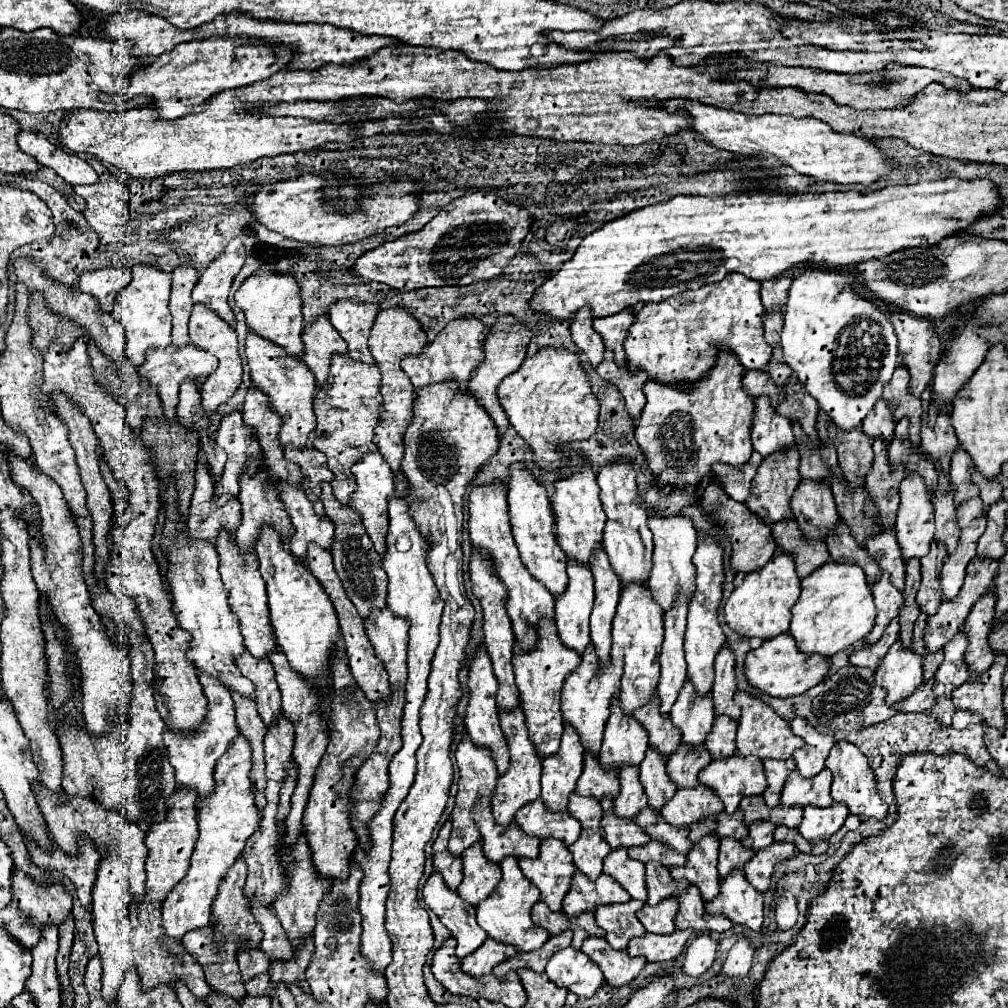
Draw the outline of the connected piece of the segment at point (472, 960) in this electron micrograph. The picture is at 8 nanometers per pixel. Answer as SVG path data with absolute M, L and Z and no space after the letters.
M486 940L476 952L468 954L462 960L462 970L472 976L472 978L482 978L492 974L492 968L502 964L504 960L512 958L514 952L518 952L516 948L508 946L508 944L500 944L496 940Z

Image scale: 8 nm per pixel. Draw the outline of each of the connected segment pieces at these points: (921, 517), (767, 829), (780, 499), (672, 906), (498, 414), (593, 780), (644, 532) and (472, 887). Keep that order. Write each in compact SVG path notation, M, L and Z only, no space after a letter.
M910 474L900 484L900 508L894 524L896 540L904 562L924 558L934 538L934 508L924 480Z
M754 822L748 828L748 836L742 840L742 846L750 848L754 852L760 852L762 848L768 848L774 842L772 840L774 830L776 830L776 826L772 822Z
M790 448L786 452L780 452L776 456L766 458L756 476L754 476L754 486L750 492L750 498L746 500L746 506L750 512L754 512L758 518L764 520L764 524L774 524L780 520L788 520L792 518L792 508L790 508L790 500L798 488L800 482L800 474L798 474L798 452L796 448Z
M668 898L658 906L644 904L642 910L638 912L638 920L646 928L646 932L652 934L670 934L676 930L674 926L674 916L678 912L678 900Z
M502 316L484 340L484 362L482 362L482 366L472 372L472 378L468 382L468 394L472 394L482 404L482 408L488 412L488 416L494 420L494 424L498 428L498 436L504 436L504 432L508 430L508 416L504 414L504 410L502 410L502 406L496 398L496 388L502 382L502 378L516 372L520 368L520 364L524 362L530 336L532 336L530 330L520 326L512 316Z
M590 754L584 756L584 772L578 778L576 794L578 796L590 796L596 800L602 800L604 796L610 796L612 800L618 798L618 774L616 772L604 772L600 768L600 762L592 758Z
M620 460L598 472L598 486L602 508L608 518L604 526L604 550L610 558L610 566L620 578L622 588L628 584L646 584L652 570L652 532L646 524L648 514L642 500L638 500L636 472L626 460Z
M480 842L464 852L462 862L464 862L464 880L458 886L458 894L468 904L476 906L494 892L494 888L502 880L502 872L498 864L486 860Z

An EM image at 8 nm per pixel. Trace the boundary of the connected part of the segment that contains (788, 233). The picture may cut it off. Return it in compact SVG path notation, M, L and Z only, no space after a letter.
M946 178L946 180L936 180L936 182L918 182L914 186L888 186L884 190L876 190L876 192L868 192L868 194L860 194L860 192L826 192L826 194L782 194L782 192L742 192L742 194L728 194L728 196L672 196L666 202L654 204L654 206L646 206L640 210L634 210L626 216L620 216L616 220L606 222L602 228L594 230L592 234L584 236L578 250L574 252L574 256L560 264L560 270L556 270L554 274L550 274L544 284L540 288L536 288L532 300L530 300L530 308L534 314L544 314L548 318L558 318L558 320L570 320L580 308L590 306L592 310L592 318L602 318L602 316L610 316L610 314L618 314L624 308L632 308L636 304L646 304L646 302L662 302L670 296L676 296L680 292L688 292L688 290L698 290L706 284L712 282L720 282L722 278L726 278L730 272L740 272L756 282L764 282L770 280L778 274L784 274L786 270L798 266L798 264L828 264L828 266L854 266L858 262L864 260L872 260L872 258L884 258L896 250L902 248L912 248L912 246L934 246L938 244L942 238L956 234L964 228L968 228L976 218L980 218L982 214L990 214L998 204L998 192L994 190L994 184L988 178L976 178L976 180L958 180L958 178Z

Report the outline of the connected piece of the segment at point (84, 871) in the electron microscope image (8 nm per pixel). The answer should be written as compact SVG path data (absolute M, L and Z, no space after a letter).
M86 840L80 846L80 852L76 858L68 858L56 846L52 850L54 852L50 854L34 848L34 854L32 854L34 864L38 864L38 868L44 872L50 870L60 874L60 878L66 878L76 890L76 896L80 898L82 906L88 910L92 904L92 888L94 888L94 880L96 880L96 872L102 856L98 854L98 850L94 850L90 840Z

